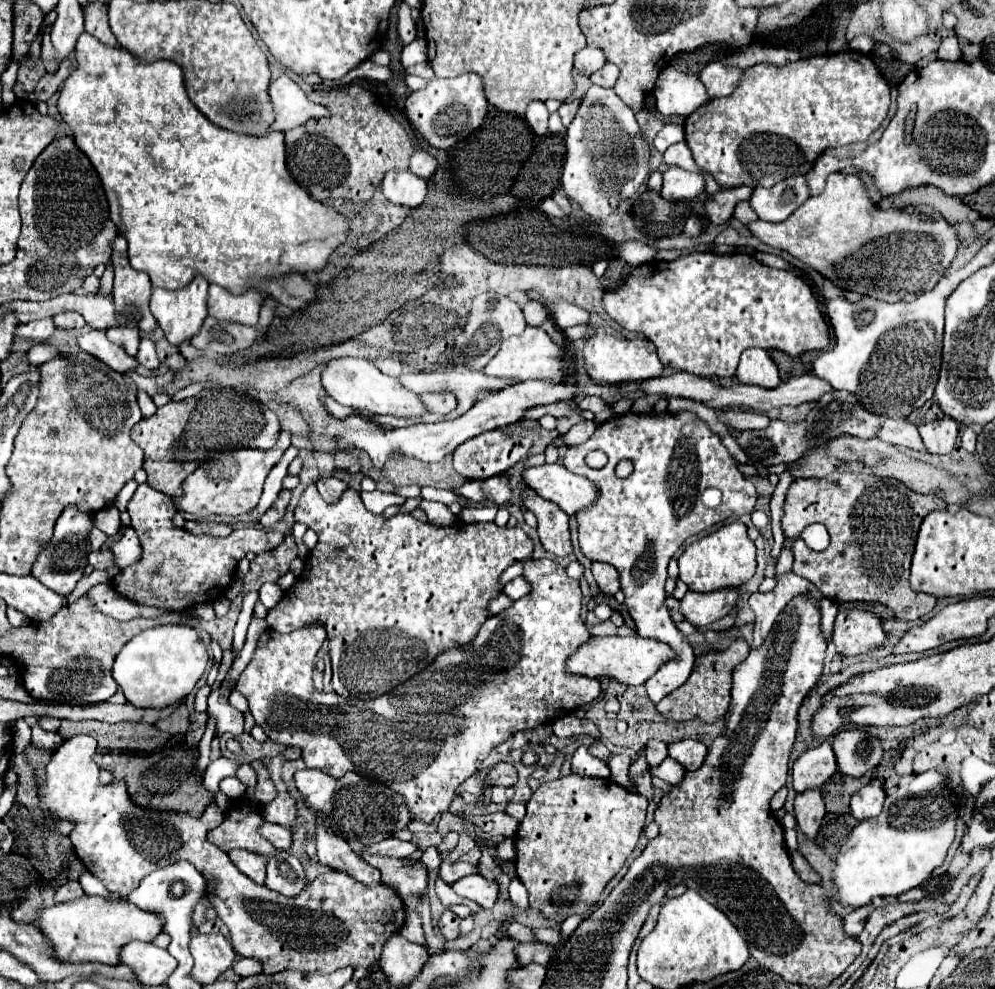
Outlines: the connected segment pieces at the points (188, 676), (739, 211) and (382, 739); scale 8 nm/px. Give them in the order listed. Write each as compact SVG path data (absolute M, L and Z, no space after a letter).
M157 625L135 635L119 651L113 665L113 679L133 707L173 707L195 689L205 671L207 659L207 649L195 629L185 625Z
M743 201L743 203L739 203L739 205L735 207L735 213L733 213L733 217L735 217L735 219L739 219L741 223L745 223L745 225L757 219L757 215L755 215L755 211L751 209L749 201Z
M525 559L523 577L531 585L529 595L515 601L499 615L491 615L471 643L443 651L431 665L387 695L359 701L315 689L313 661L327 637L321 625L309 625L287 635L269 629L259 639L257 651L241 673L235 689L249 699L249 711L267 737L281 745L299 747L307 767L329 773L331 777L353 771L377 779L403 797L411 819L431 823L435 815L449 809L457 787L479 771L479 763L495 745L507 741L517 731L551 723L603 695L599 679L583 679L581 675L567 675L567 671L563 671L567 655L573 655L591 639L579 615L579 581L571 579L565 567L551 559Z

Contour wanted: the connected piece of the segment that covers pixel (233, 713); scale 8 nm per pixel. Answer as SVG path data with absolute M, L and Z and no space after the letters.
M213 691L209 695L209 717L217 719L217 731L219 733L231 733L233 737L239 737L243 733L243 713L233 709L227 701L221 701L221 691Z

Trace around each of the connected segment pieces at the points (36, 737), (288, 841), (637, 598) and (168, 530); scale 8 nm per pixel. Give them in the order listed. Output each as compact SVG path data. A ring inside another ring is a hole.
M33 725L33 743L35 743L37 747L43 747L43 749L53 751L55 747L59 747L61 741L63 741L63 739L61 739L57 733L47 733L47 731L43 731L39 725Z
M265 823L261 827L261 835L265 839L269 839L277 849L291 849L293 845L293 835L287 827L281 827L281 825L275 825L275 823Z
M689 411L615 415L601 423L585 443L569 447L563 457L563 467L591 479L599 491L599 499L587 507L587 511L575 515L583 555L591 561L607 561L619 571L625 605L635 621L637 633L667 643L677 651L677 659L665 663L647 679L649 697L661 701L687 681L695 661L691 645L673 625L665 605L667 563L675 551L699 531L729 517L753 513L757 503L755 487L751 481L743 479L743 473L737 469L737 459L721 443L721 437ZM593 449L603 449L609 457L607 465L599 471L583 461L583 453ZM621 459L631 459L635 467L627 479L615 475L615 465ZM707 487L717 487L723 493L723 501L715 509L707 509L701 503L701 493Z
M139 485L133 499L127 505L127 513L131 515L131 527L135 529L141 549L143 549L143 557L131 565L125 567L119 575L115 575L111 579L111 585L115 587L115 591L131 601L137 601L141 605L151 605L151 607L161 607L161 609L171 609L171 611L181 611L181 609L191 609L199 603L205 603L207 599L219 599L223 597L225 589L233 583L235 579L235 569L237 563L249 553L253 551L255 555L263 553L263 551L271 551L281 543L281 533L279 531L263 531L263 529L255 529L255 527L245 527L245 529L235 529L231 535L227 537L213 537L213 535L193 535L187 529L175 527L173 525L173 513L175 513L175 505L171 501L171 497L167 497L165 493L159 493L155 489L151 489L149 485Z

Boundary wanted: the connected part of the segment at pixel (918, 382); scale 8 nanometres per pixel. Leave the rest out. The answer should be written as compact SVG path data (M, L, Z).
M959 269L915 301L885 303L863 297L859 303L831 299L827 317L835 331L835 347L823 351L813 361L813 375L827 381L835 391L853 393L867 411L889 419L907 417L933 397L941 367L943 307L955 285L977 269Z

